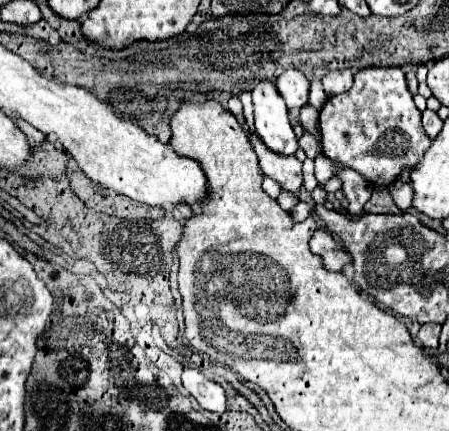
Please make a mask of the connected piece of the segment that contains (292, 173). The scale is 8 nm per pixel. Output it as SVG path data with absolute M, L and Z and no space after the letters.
M249 135L249 137L251 137L251 145L259 157L261 173L275 179L283 191L289 191L295 197L299 197L299 191L303 185L301 161L295 155L293 157L277 157L261 145L261 139L257 135Z

